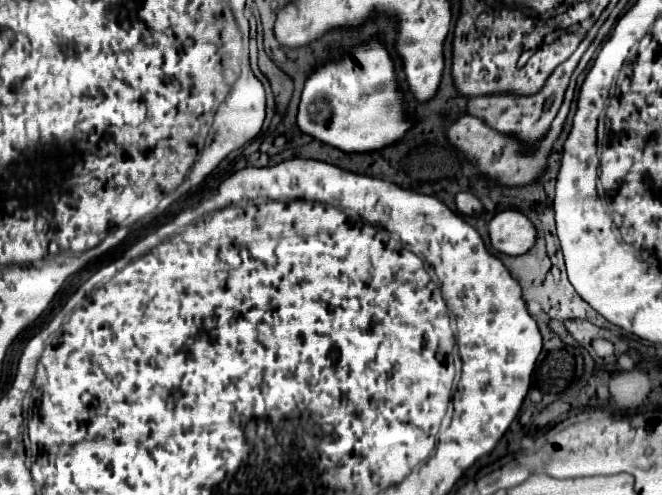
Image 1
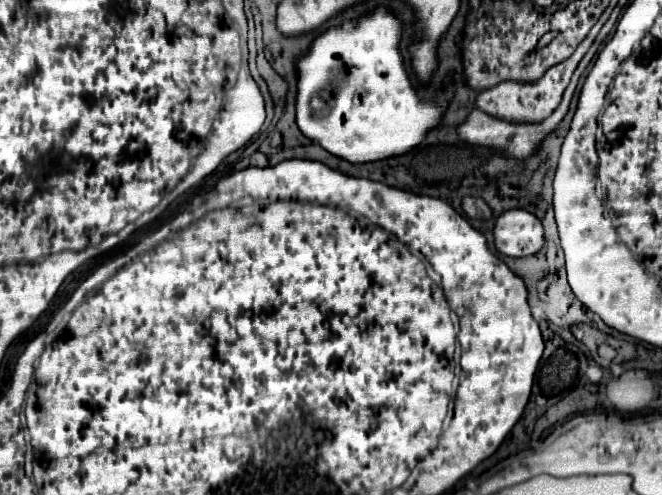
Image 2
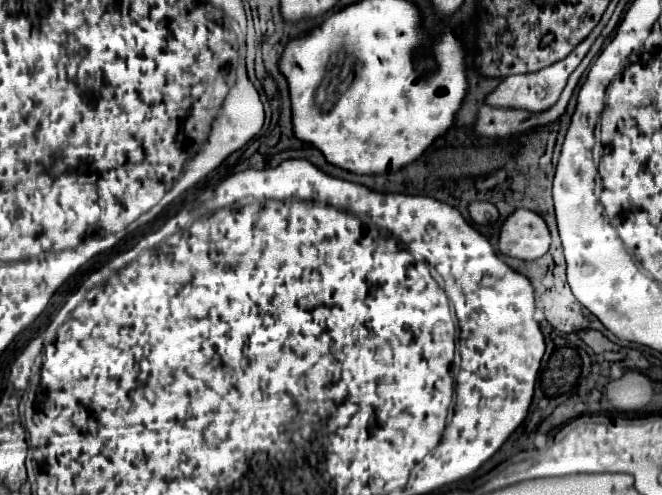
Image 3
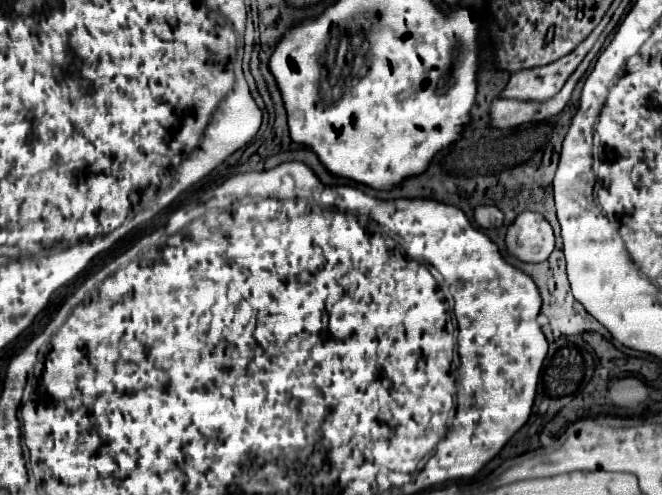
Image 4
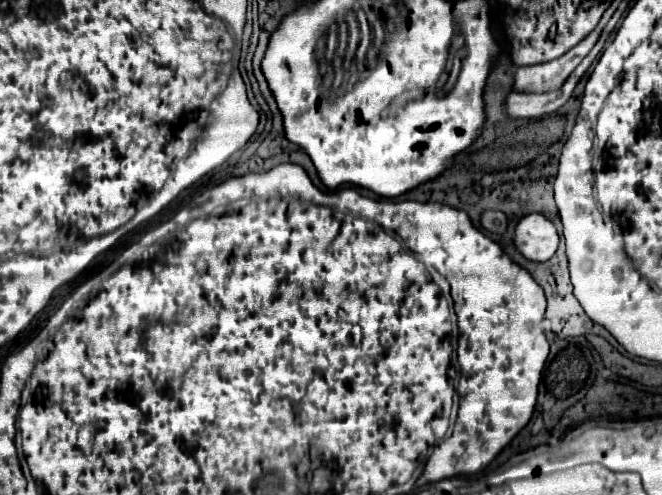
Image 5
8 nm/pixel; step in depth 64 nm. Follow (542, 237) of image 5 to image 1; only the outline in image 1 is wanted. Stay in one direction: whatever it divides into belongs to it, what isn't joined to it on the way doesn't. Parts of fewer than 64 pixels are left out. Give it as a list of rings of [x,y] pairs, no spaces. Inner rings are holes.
[[[502,210],[488,222],[490,244],[496,252],[520,256],[528,252],[536,240],[532,222],[518,210]]]

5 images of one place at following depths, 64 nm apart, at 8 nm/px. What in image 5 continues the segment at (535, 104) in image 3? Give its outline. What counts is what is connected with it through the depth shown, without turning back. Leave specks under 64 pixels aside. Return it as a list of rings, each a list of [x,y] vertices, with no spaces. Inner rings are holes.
[[[610,8],[600,24],[578,44],[574,46],[572,50],[566,52],[566,56],[560,56],[558,60],[550,60],[546,64],[536,64],[536,66],[526,66],[526,68],[520,68],[514,76],[514,86],[512,86],[512,92],[522,92],[522,94],[546,94],[546,92],[552,92],[552,90],[558,90],[566,78],[574,72],[574,68],[582,62],[582,58],[586,56],[586,52],[590,52],[590,48],[596,44],[602,28],[606,26],[610,14],[614,10]]]

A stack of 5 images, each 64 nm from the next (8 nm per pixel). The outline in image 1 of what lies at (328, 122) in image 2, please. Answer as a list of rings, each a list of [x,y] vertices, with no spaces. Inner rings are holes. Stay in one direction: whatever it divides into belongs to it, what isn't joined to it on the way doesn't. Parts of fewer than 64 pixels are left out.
[[[378,40],[352,48],[352,56],[318,66],[304,84],[298,112],[300,130],[344,152],[380,150],[400,140],[410,124],[396,90],[394,64]]]

